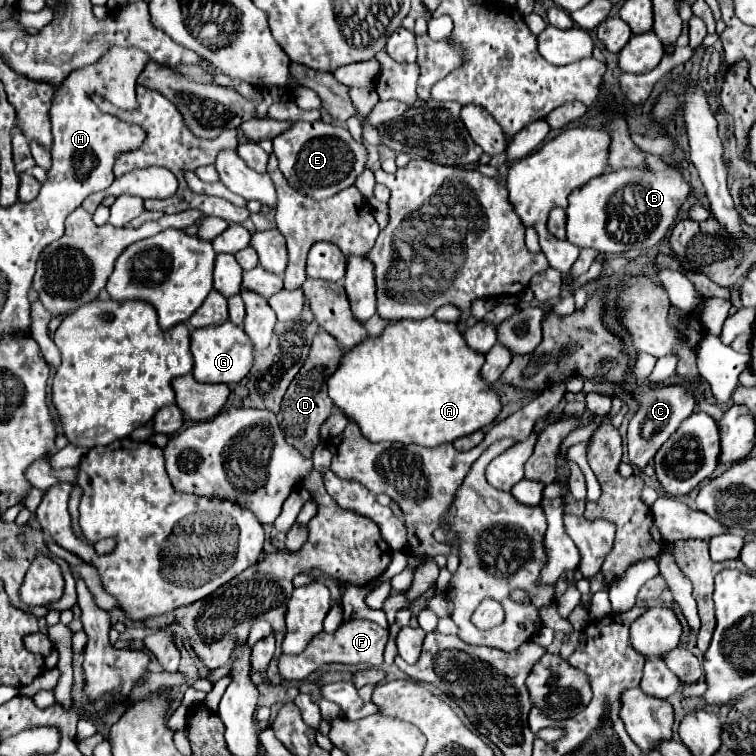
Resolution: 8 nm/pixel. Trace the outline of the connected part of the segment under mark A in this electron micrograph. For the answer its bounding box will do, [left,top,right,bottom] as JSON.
[328,319,502,447]

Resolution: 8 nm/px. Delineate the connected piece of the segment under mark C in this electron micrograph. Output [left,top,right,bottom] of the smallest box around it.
[628,385,696,469]

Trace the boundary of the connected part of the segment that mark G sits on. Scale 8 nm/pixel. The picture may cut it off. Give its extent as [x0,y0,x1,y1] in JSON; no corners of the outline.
[190,321,254,385]

